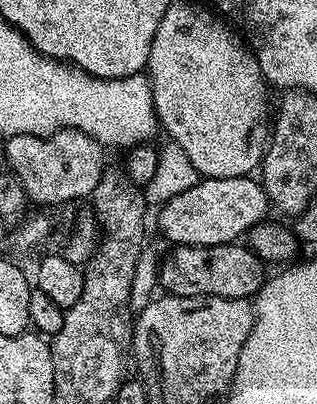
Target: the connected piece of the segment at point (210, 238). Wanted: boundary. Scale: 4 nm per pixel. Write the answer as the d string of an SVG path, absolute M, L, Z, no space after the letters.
M251 175L200 178L199 182L193 185L193 189L174 192L168 199L171 200L159 211L159 231L168 239L168 244L177 247L212 247L242 240L247 232L268 218L267 211L269 212L269 200L263 184Z

